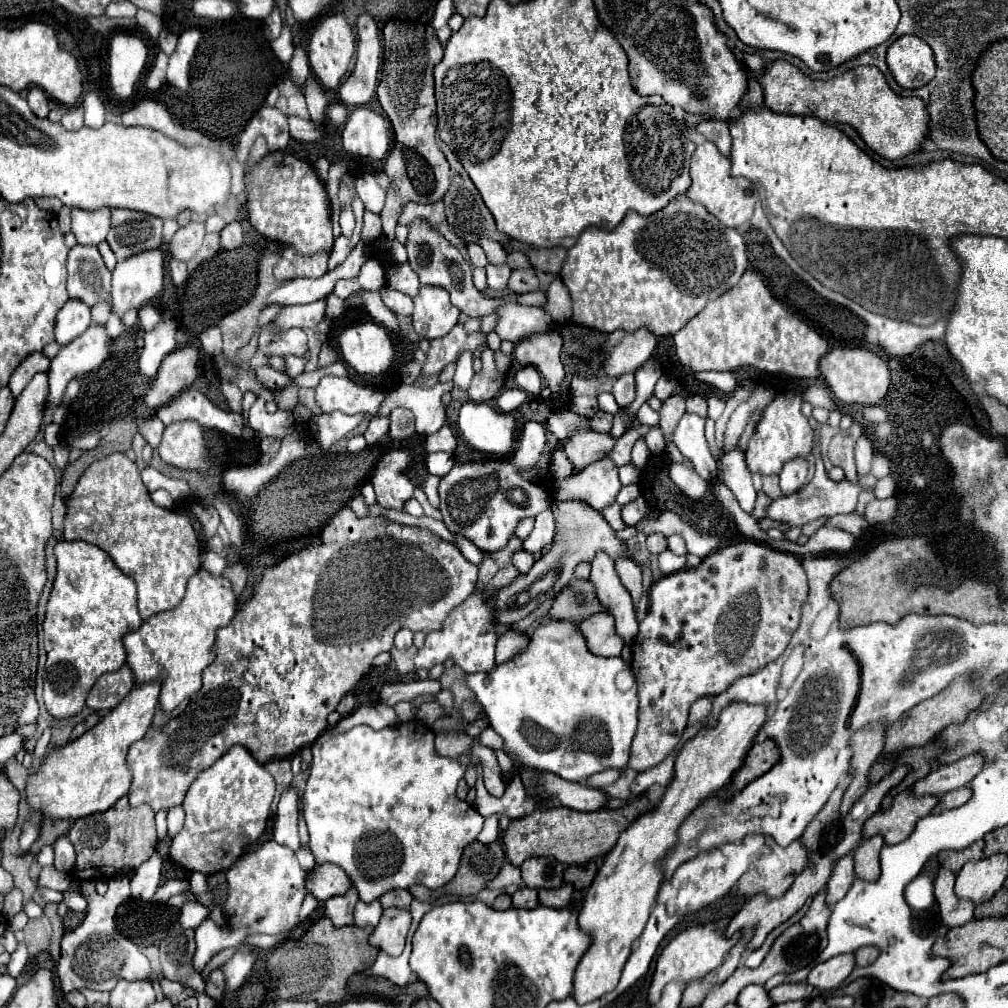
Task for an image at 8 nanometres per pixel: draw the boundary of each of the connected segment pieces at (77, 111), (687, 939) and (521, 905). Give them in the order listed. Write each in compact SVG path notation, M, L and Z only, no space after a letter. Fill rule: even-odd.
M73 107L69 109L63 119L61 119L61 125L65 129L81 129L83 127L83 107Z
M705 923L705 925L695 925L685 929L683 933L679 933L675 939L669 941L669 945L661 951L659 959L657 959L657 967L655 967L655 975L649 987L649 1003L655 1005L661 999L663 987L669 981L675 979L683 979L687 983L705 977L707 973L715 971L727 957L727 953L731 951L731 947L737 943L735 937L725 937L725 933L717 931L717 927L713 923ZM683 961L683 965L679 965Z
M521 885L521 887L513 893L513 907L515 907L515 909L535 909L535 905L539 905L537 891L535 891L535 889Z

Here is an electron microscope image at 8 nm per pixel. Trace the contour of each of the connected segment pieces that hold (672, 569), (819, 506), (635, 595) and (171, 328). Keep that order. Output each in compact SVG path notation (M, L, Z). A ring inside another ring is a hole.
M665 550L658 557L658 565L663 575L669 575L683 569L685 563L686 555L676 556L669 550Z
M817 443L813 447L813 455L815 455L815 461L817 461L817 471L815 471L813 481L807 487L803 487L797 493L793 493L793 497L775 499L767 509L767 517L769 519L785 523L789 527L799 527L799 525L811 523L811 521L815 521L819 517L833 517L833 515L839 515L839 513L853 513L855 511L857 497L859 497L859 483L853 483L849 479L843 479L843 481L827 479L821 455L817 451Z
M625 554L616 559L615 567L623 585L633 599L634 610L636 610L639 599L643 595L641 568Z
M163 317L163 321L153 331L145 333L145 347L139 359L139 371L145 377L155 379L163 357L175 351L177 347L175 329L177 329L177 323L171 317Z

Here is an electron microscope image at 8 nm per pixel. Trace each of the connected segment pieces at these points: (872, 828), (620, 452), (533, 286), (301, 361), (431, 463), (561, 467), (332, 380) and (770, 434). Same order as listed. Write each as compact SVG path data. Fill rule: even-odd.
M907 789L895 797L889 809L877 811L867 819L865 837L879 833L885 837L887 845L901 843L913 833L917 821L929 815L937 803L939 803L939 797L933 797L933 795L917 797L913 795L911 789Z
M637 427L635 429L631 429L631 431L625 431L625 435L615 443L615 447L613 447L613 451L609 453L609 459L613 459L615 461L615 465L633 465L631 463L631 447L633 447L633 443L637 441L641 437L641 433L637 431Z
M533 267L515 269L515 271L511 273L511 289L521 289L519 293L537 291L537 289L539 289L539 281L537 281L535 269L533 269Z
M307 352L303 357L287 356L284 359L286 362L286 374L292 378L296 378L304 372L310 360L310 353Z
M429 453L427 455L427 471L435 477L443 477L455 465L455 457L451 453Z
M563 451L553 453L553 463L551 463L551 473L555 479L565 479L571 475L571 463L567 461Z
M335 375L323 377L315 393L317 393L315 401L323 409L323 413L341 411L347 415L355 415L355 413L377 415L387 395L381 389L361 387L347 377L335 377Z
M781 393L767 405L763 419L745 451L747 467L751 469L751 473L777 475L785 465L785 461L801 455L799 445L813 445L813 429L807 417L803 417L801 405L803 405L801 393ZM789 445L791 445L791 453L789 453Z

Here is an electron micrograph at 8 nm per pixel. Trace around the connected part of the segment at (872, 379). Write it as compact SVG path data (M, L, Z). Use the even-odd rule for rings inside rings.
M835 347L833 351L829 351L821 359L821 375L825 377L825 381L833 389L833 395L841 403L877 405L885 397L885 393L889 389L889 383L891 383L887 363L879 355L875 355L875 353L867 351L867 349Z

